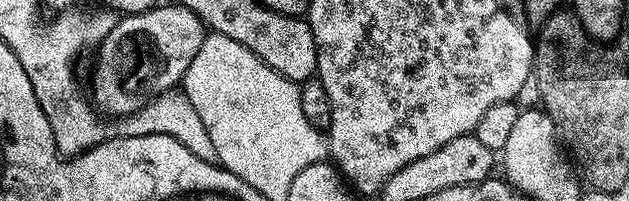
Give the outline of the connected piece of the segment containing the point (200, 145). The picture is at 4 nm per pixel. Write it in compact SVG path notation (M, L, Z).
M174 87L162 94L156 95L152 102L140 108L138 111L131 112L128 115L118 117L106 117L95 111L93 107L88 107L88 120L92 124L100 124L108 136L100 136L102 142L116 141L118 138L146 137L150 134L162 134L170 136L190 150L192 154L197 155L203 161L217 163L217 151L214 142L210 139L210 134L206 131L206 126L202 123L202 118L198 115L198 110L194 104L187 98L181 87Z

